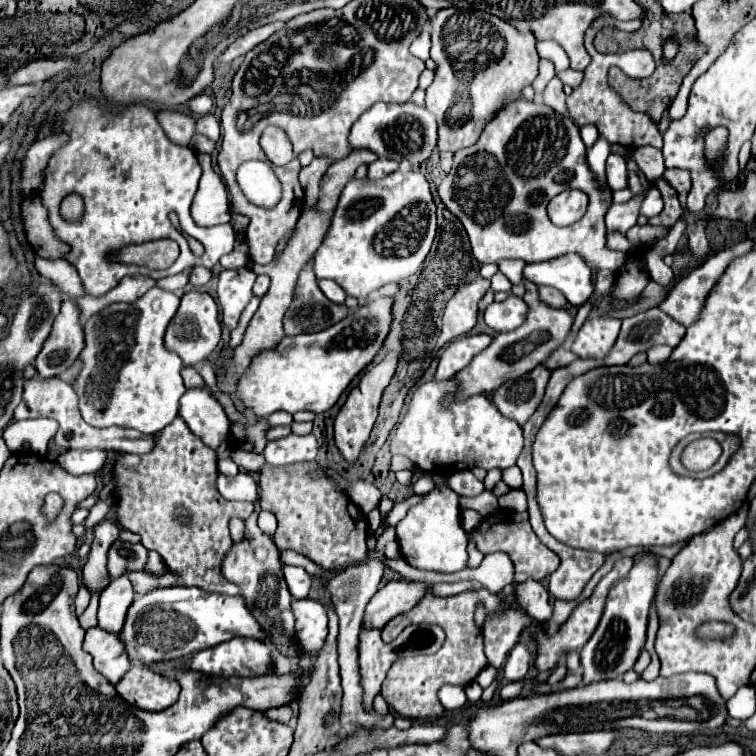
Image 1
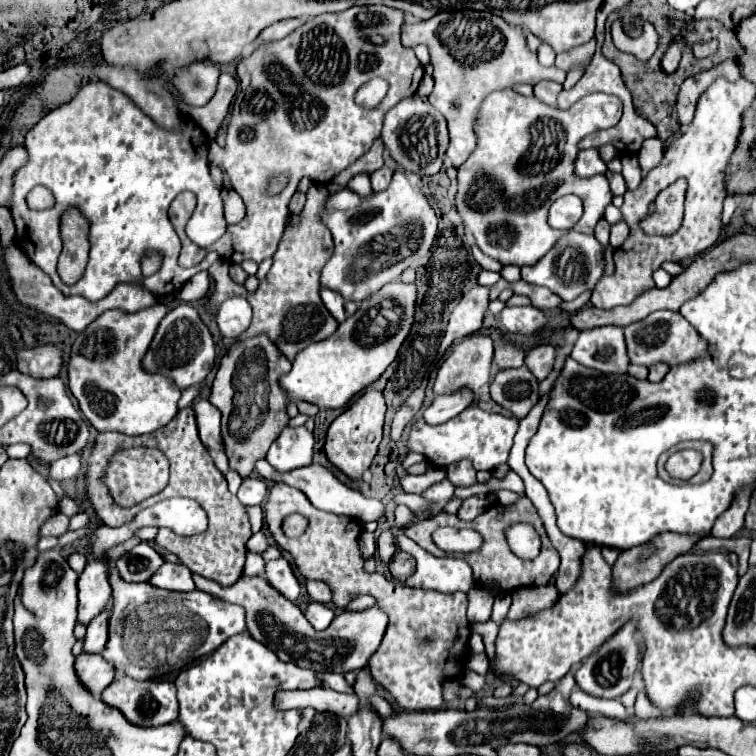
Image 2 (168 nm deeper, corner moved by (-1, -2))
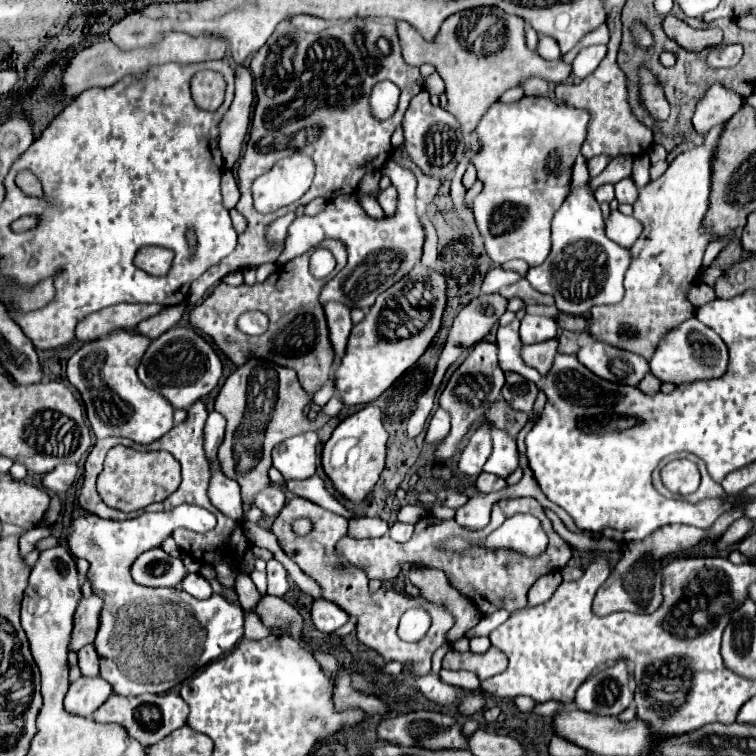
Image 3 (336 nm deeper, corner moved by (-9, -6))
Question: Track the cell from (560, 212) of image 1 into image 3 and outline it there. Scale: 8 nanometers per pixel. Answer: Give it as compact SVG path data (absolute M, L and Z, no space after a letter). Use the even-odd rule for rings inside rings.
M586 184L574 190L554 214L552 250L540 266L528 270L526 278L538 292L554 296L560 312L582 316L588 314L592 306L618 304L624 298L622 280L630 260L630 248L612 242L604 234L600 204Z

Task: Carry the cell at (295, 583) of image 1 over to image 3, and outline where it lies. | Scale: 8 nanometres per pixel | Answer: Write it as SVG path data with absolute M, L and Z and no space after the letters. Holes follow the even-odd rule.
M268 560L268 594L270 596L284 596L288 592L288 574L278 560Z

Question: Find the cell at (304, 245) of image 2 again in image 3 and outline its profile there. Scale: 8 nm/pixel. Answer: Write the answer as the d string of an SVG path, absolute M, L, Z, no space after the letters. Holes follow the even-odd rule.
M324 240L320 248L330 250L336 258L336 268L330 276L316 280L308 270L310 252L306 252L294 258L292 262L278 266L278 270L262 284L228 286L220 282L202 304L190 310L188 324L208 334L212 342L222 350L222 354L234 362L234 366L242 366L250 358L260 358L296 370L302 388L312 396L328 382L332 374L332 358L334 358L332 344L328 338L328 326L326 326L322 304L318 302L318 294L322 286L346 264L346 248L342 242ZM248 310L260 310L268 316L270 326L264 334L248 336L236 328L236 320L240 318L240 314Z

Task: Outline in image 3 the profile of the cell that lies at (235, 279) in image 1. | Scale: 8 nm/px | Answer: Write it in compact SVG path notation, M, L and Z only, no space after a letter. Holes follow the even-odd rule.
M246 312L238 320L238 328L246 334L258 336L258 334L264 334L264 330L268 328L268 318L262 312Z

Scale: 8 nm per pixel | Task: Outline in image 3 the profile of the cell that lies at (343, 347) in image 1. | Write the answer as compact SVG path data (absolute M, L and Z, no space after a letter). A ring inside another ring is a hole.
M416 264L404 280L382 292L366 318L352 328L346 356L336 368L338 398L348 404L368 404L376 400L426 352L440 330L446 308L446 276L436 268Z

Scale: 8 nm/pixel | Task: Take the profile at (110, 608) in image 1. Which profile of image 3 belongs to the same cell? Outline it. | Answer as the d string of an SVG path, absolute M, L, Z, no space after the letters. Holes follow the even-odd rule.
M92 644L84 646L78 652L78 666L80 666L82 676L88 676L88 678L98 676L98 664L100 664L100 658L98 658L98 654L96 654L96 650L94 650Z

